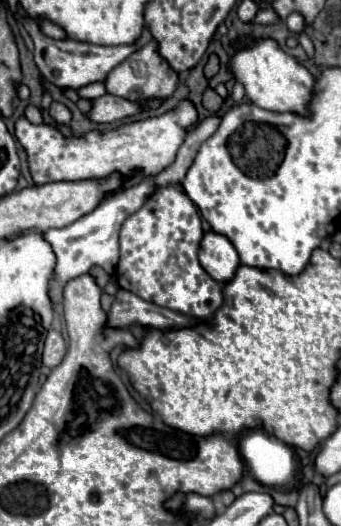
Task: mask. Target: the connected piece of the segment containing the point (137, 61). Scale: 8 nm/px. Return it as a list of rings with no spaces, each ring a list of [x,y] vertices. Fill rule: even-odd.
[[[149,41],[145,47],[141,47],[139,51],[129,55],[129,59],[125,59],[123,63],[119,63],[115,67],[107,75],[105,85],[107,85],[107,91],[111,95],[121,95],[121,97],[131,99],[131,101],[145,101],[145,99],[151,99],[151,97],[167,99],[177,89],[179,77],[177,77],[177,71],[161,57],[159,43],[157,41]]]

